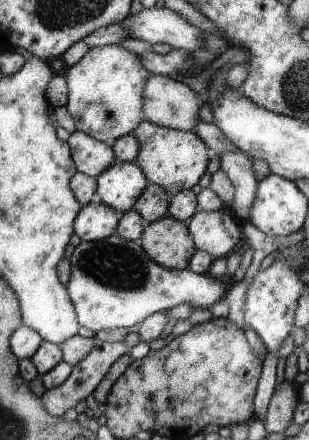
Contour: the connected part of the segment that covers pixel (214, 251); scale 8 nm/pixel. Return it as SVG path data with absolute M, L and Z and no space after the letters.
M224 208L213 212L197 212L188 221L197 249L209 253L215 260L228 258L242 238L236 220L224 212Z

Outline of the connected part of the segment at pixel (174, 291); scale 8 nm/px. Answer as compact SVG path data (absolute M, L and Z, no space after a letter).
M114 234L99 242L82 241L69 259L69 298L82 327L98 333L107 329L128 329L158 311L189 304L194 310L210 309L224 300L234 282L227 277L214 279L188 268L166 269L153 262L139 241L126 241Z

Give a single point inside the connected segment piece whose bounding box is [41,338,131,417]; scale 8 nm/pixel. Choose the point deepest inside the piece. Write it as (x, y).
(86, 376)

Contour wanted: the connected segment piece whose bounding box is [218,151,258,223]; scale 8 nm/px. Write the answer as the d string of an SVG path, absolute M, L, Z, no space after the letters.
M241 151L226 152L218 158L220 169L228 176L235 189L229 208L235 217L246 223L255 200L258 182L253 172L253 161Z

